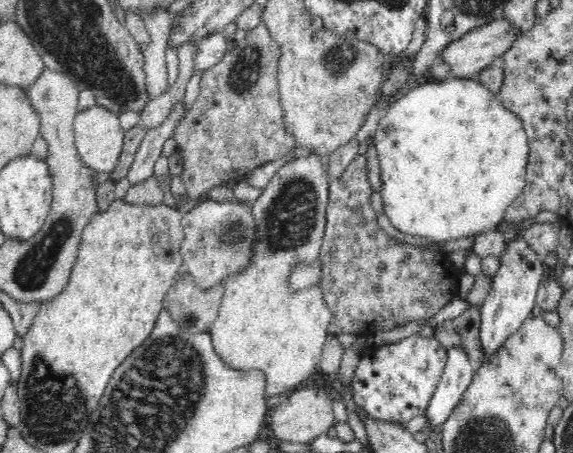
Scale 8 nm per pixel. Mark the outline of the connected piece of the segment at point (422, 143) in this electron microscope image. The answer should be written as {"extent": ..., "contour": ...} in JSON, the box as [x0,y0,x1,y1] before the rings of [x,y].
{"extent":[374,75,529,241],"contour":[[[478,75],[471,76],[471,77],[457,77],[454,76],[450,79],[444,80],[443,82],[434,82],[434,81],[423,81],[422,83],[418,83],[416,85],[411,85],[407,87],[404,91],[398,94],[395,99],[392,101],[391,106],[389,107],[388,111],[384,114],[384,117],[380,120],[378,124],[378,129],[375,131],[374,136],[374,148],[376,151],[376,157],[381,169],[382,179],[381,182],[381,196],[383,197],[383,205],[385,208],[385,214],[388,216],[390,223],[397,228],[399,231],[410,234],[413,236],[421,236],[425,237],[429,240],[436,240],[436,241],[452,241],[452,239],[458,239],[460,237],[471,237],[472,235],[476,235],[485,230],[493,229],[494,226],[499,224],[503,218],[505,217],[505,211],[508,209],[508,206],[521,194],[525,186],[525,177],[526,177],[526,170],[528,167],[529,162],[529,139],[527,136],[527,131],[524,127],[524,122],[522,118],[517,114],[514,113],[510,108],[506,107],[502,103],[502,98],[499,97],[498,93],[494,93],[490,91],[490,88],[481,80],[479,79]]]}

